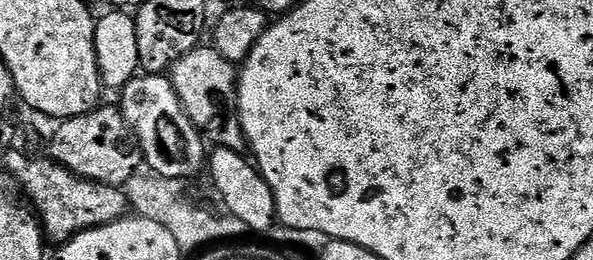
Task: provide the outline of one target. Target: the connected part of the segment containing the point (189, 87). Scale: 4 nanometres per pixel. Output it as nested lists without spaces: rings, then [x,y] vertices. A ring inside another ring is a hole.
[[[201,44],[195,50],[186,52],[186,56],[172,65],[170,77],[186,116],[190,116],[194,128],[198,128],[201,136],[213,147],[239,151],[245,149],[240,112],[236,108],[238,70],[233,63],[227,62],[211,45]]]

